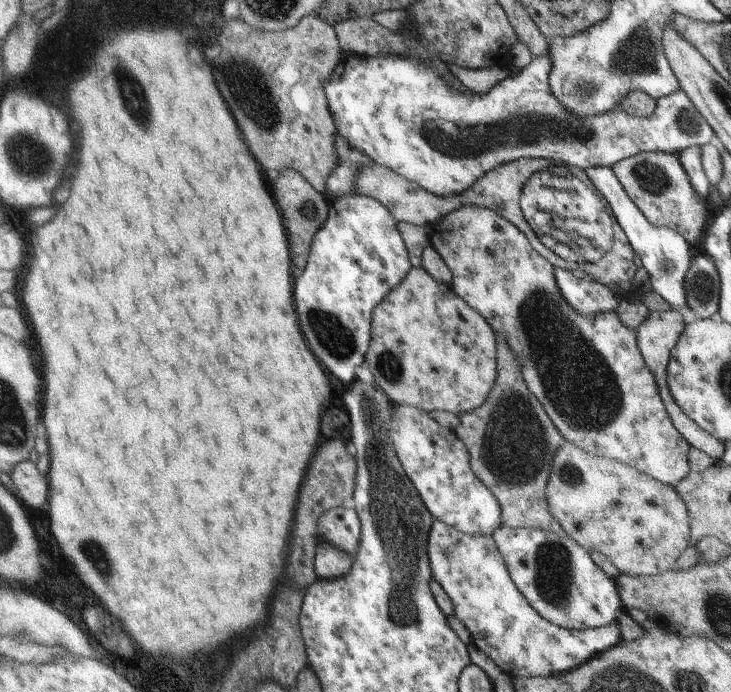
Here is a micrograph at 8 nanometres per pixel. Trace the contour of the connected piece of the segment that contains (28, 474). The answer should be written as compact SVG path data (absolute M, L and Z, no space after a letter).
M35 459L24 461L17 466L17 470L10 476L17 489L18 498L27 507L44 508L50 498L50 480L42 474Z

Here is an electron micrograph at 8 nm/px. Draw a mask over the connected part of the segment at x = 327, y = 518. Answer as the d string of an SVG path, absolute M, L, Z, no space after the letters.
M336 507L327 510L319 522L319 536L352 556L356 556L361 539L361 522L354 509Z

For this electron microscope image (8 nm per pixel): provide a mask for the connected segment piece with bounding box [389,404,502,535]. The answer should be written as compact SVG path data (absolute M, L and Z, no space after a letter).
M394 404L389 435L397 457L405 467L405 472L417 487L421 499L434 516L435 521L442 521L470 535L492 535L502 526L502 508L498 497L494 496L494 492L482 480L474 476L470 469L466 446L458 440L452 430L436 422L432 414L422 409L410 405Z

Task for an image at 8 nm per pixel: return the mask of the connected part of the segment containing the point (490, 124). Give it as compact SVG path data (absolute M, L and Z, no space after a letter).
M343 52L341 62L326 81L325 93L341 137L349 140L374 163L392 169L437 197L460 194L488 171L518 159L542 157L586 170L611 167L641 152L678 155L689 146L702 147L708 144L714 136L712 127L682 89L665 99L656 100L655 111L649 117L635 117L614 110L581 119L570 113L551 93L550 69L551 57L548 52L543 57L532 59L528 66L521 68L514 76L509 75L480 97L464 86L462 91L458 91L443 81L425 65L421 55L416 59L415 55L368 57Z

